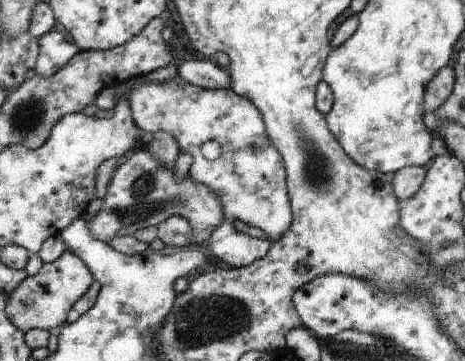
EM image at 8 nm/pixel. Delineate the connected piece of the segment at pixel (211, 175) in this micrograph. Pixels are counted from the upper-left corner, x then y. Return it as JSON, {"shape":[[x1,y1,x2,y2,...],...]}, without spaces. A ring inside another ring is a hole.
{"shape":[[177,75,173,80,160,83,159,81,143,81,126,87,123,83,115,84,115,100,125,99,130,107,133,122,142,132,156,133,165,131,173,135,181,151,193,156,188,177,198,183,206,184,223,203,223,222,208,238,211,252,230,267,246,267,256,260,261,260,273,243,279,242,291,226,293,215,286,185,286,170,279,151,273,146,268,137,263,117,257,107,245,97,229,89,204,89,189,84],[209,140,215,140,221,146,221,155,214,160,207,159,201,153,201,146],[235,224,247,224,251,228,259,228,265,232,265,238,254,238,239,232]]}

